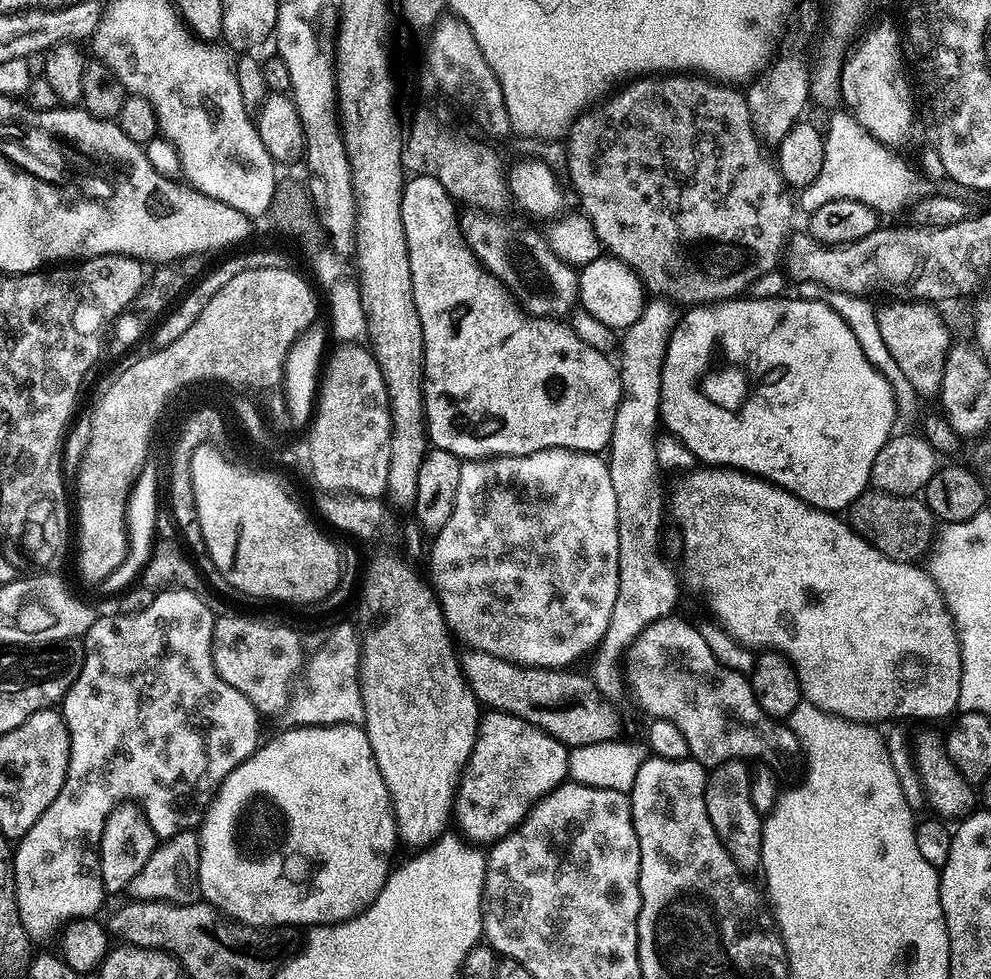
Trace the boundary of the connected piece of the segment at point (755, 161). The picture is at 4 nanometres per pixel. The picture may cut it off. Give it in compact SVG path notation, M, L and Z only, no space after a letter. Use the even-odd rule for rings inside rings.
M653 74L647 78L636 78L627 86L621 87L611 98L605 99L595 111L584 112L566 133L568 176L571 176L576 192L580 195L580 204L584 207L581 208L583 215L591 221L601 245L607 251L609 248L612 251L609 253L621 264L628 264L637 272L644 284L651 291L652 288L656 291L653 293L663 294L677 301L685 300L685 305L688 306L739 297L752 280L777 267L778 249L786 236L784 200L780 197L786 192L786 185L780 179L780 173L776 171L773 161L760 156L760 144L752 129L745 93L735 92L732 88L735 87L711 78L701 78L696 74Z

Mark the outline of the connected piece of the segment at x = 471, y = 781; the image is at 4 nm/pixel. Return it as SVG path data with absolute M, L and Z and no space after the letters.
M485 711L480 718L478 735L472 747L472 753L458 780L454 797L455 827L457 824L461 828L459 831L477 845L495 844L497 840L507 836L528 817L528 811L532 805L553 792L560 784L565 783L569 775L568 755L569 749L565 745L559 744L554 737L543 732L541 728L535 728L530 722L511 716L509 712Z

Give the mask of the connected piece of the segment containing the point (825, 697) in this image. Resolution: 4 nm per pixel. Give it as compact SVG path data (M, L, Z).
M700 466L697 472L682 477L672 492L672 516L680 527L680 540L684 543L683 587L697 592L704 599L705 606L716 615L717 622L738 643L755 650L778 652L786 657L796 667L800 690L807 703L835 716L873 726L892 715L913 716L916 720L940 720L943 716L951 717L959 709L958 694L962 686L960 639L938 586L923 567L906 560L886 558L886 554L874 550L874 546L866 543L839 515L810 506L777 484L770 484L759 476L750 476L739 468Z

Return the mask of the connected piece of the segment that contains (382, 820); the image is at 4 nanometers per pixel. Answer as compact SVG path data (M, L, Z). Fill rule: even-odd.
M317 724L288 726L283 730L285 732L278 733L273 740L265 739L256 749L256 753L246 758L246 762L238 765L216 789L216 795L212 797L212 802L198 825L200 896L231 920L250 924L254 928L272 930L277 926L284 926L280 924L308 924L307 926L341 924L342 921L357 916L371 906L376 895L384 889L384 883L388 881L388 859L391 858L396 844L398 845L396 819L392 813L390 794L386 790L386 782L382 782L382 774L378 770L374 750L370 750L370 738L361 725Z

